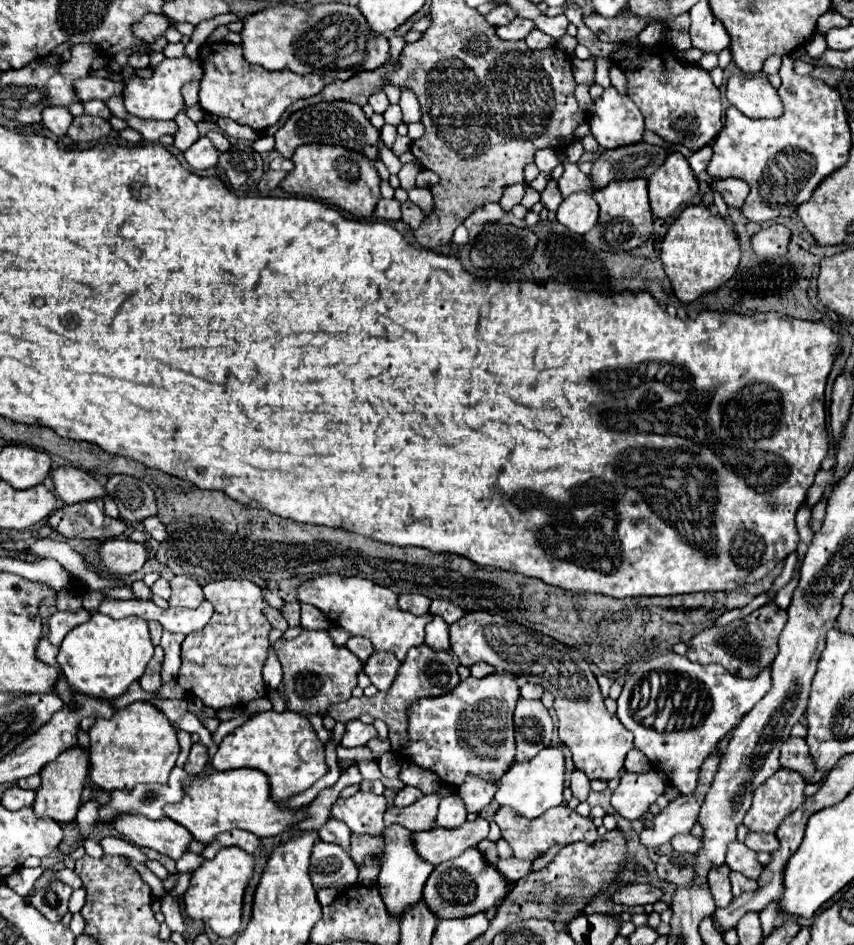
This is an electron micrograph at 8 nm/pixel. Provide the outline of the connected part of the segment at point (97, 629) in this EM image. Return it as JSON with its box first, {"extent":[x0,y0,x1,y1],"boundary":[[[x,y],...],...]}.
{"extent":[58,613,154,699],"boundary":[[[94,613],[88,623],[74,627],[60,645],[58,665],[66,681],[78,691],[102,699],[120,697],[134,681],[138,681],[154,655],[154,645],[148,635],[148,623],[140,617],[112,619]]]}

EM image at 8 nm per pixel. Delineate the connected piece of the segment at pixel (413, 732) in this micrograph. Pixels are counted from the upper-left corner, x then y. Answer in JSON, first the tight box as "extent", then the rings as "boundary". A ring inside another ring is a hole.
{"extent":[400,673,520,787],"boundary":[[[492,673],[484,679],[468,677],[460,681],[456,689],[442,697],[422,697],[408,709],[408,741],[404,743],[400,755],[422,769],[436,773],[440,781],[450,787],[460,787],[468,775],[476,775],[484,781],[498,781],[512,767],[516,757],[512,715],[518,699],[520,691],[516,685],[516,677],[508,673]]]}

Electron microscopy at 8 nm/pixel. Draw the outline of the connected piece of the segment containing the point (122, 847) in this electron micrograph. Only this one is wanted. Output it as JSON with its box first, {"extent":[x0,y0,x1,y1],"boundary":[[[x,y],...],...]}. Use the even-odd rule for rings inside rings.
{"extent":[102,837,148,863],"boundary":[[[104,837],[102,841],[102,849],[106,855],[124,855],[124,857],[130,857],[130,859],[136,859],[138,863],[146,863],[148,857],[134,845],[122,841],[122,839],[116,839],[116,837]]]}

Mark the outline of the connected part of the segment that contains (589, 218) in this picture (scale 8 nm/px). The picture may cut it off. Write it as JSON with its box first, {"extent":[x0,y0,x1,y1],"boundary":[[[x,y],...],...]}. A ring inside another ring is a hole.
{"extent":[556,193,598,235],"boundary":[[[572,193],[560,203],[556,219],[572,233],[584,235],[598,221],[598,205],[590,193]]]}

